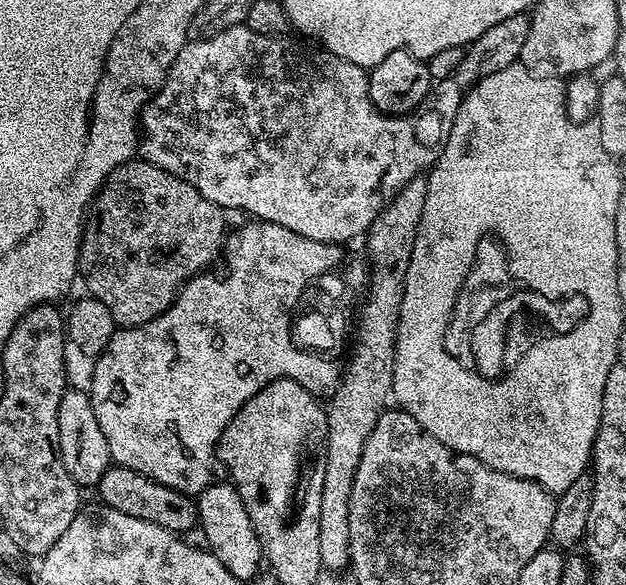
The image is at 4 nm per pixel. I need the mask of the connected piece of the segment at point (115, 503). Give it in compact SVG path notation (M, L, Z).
M112 465L108 467L103 476L100 477L97 490L101 498L102 506L112 507L121 513L125 513L134 519L156 523L166 531L178 533L187 531L197 523L197 503L194 498L182 495L179 491L167 487L166 482L153 479L149 475L143 475L140 471L134 471L128 467Z

